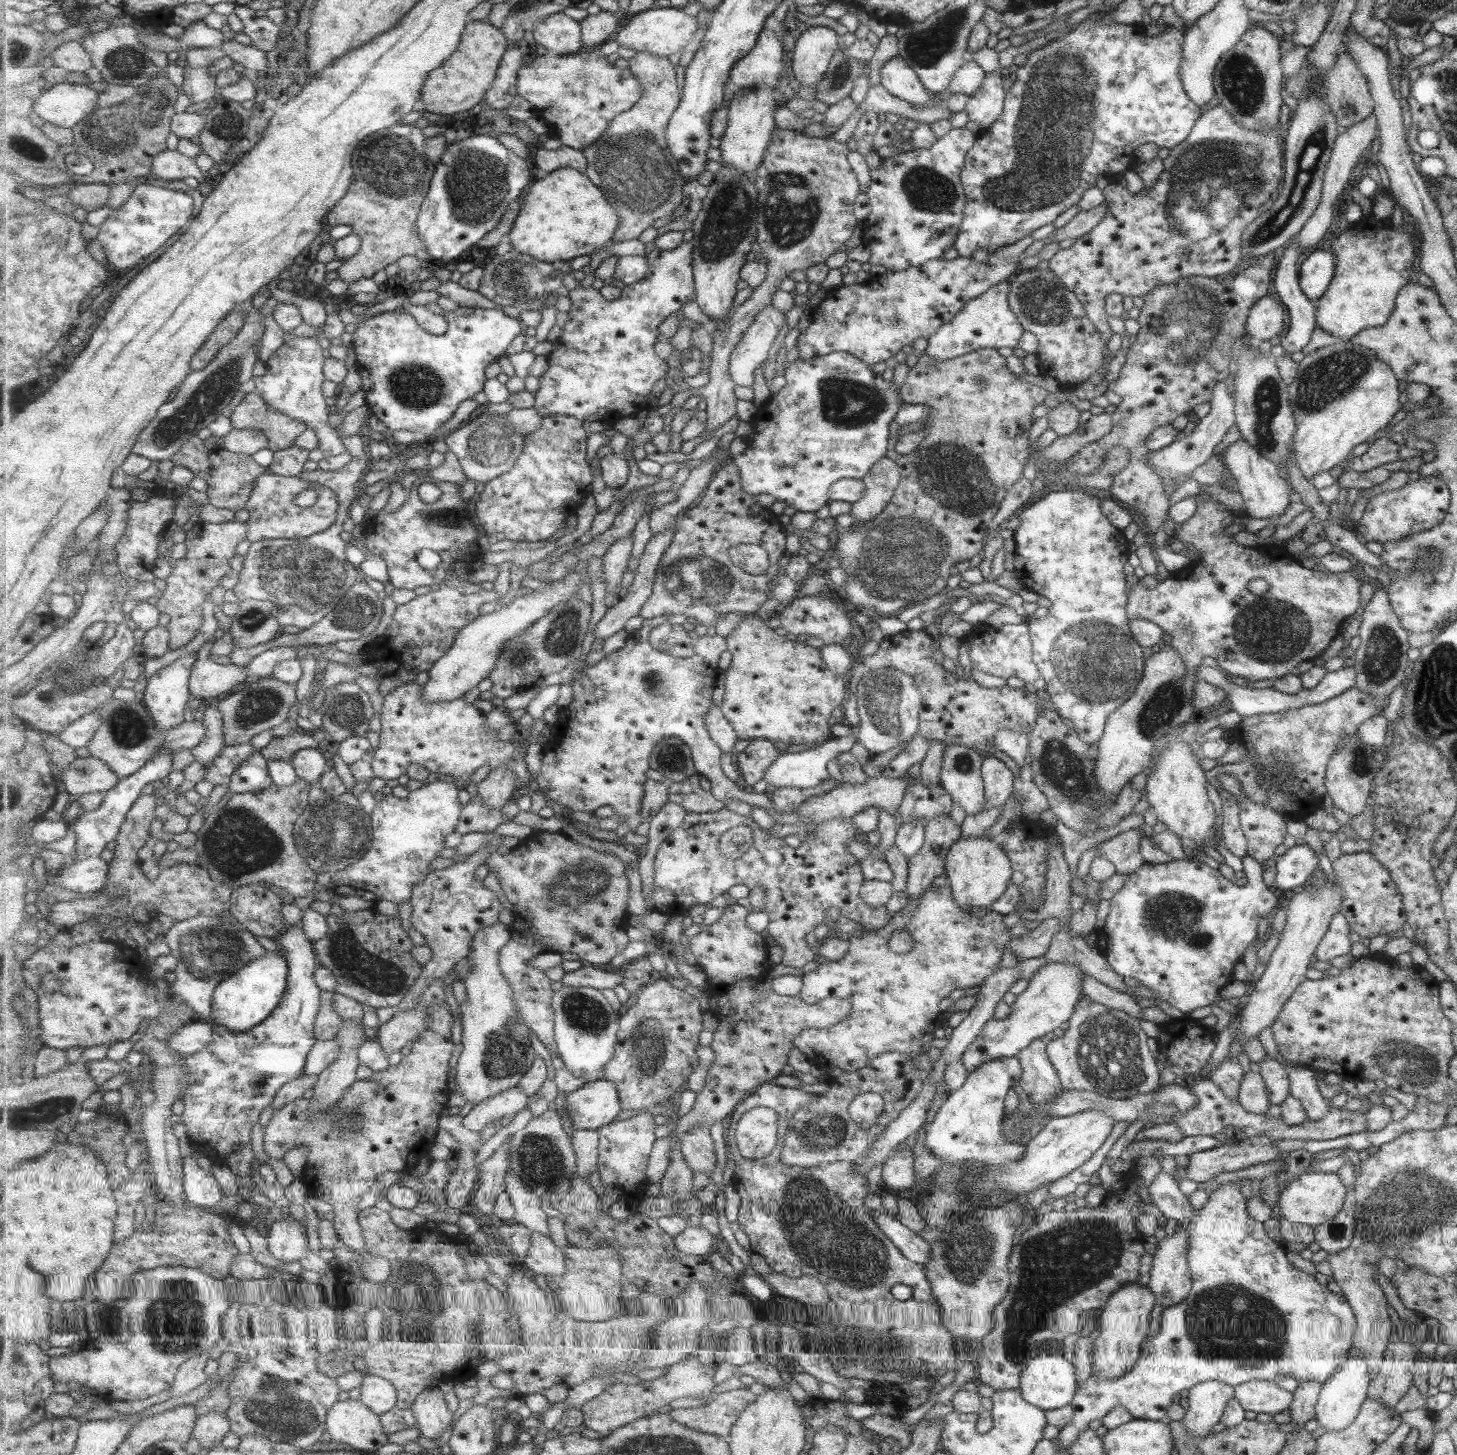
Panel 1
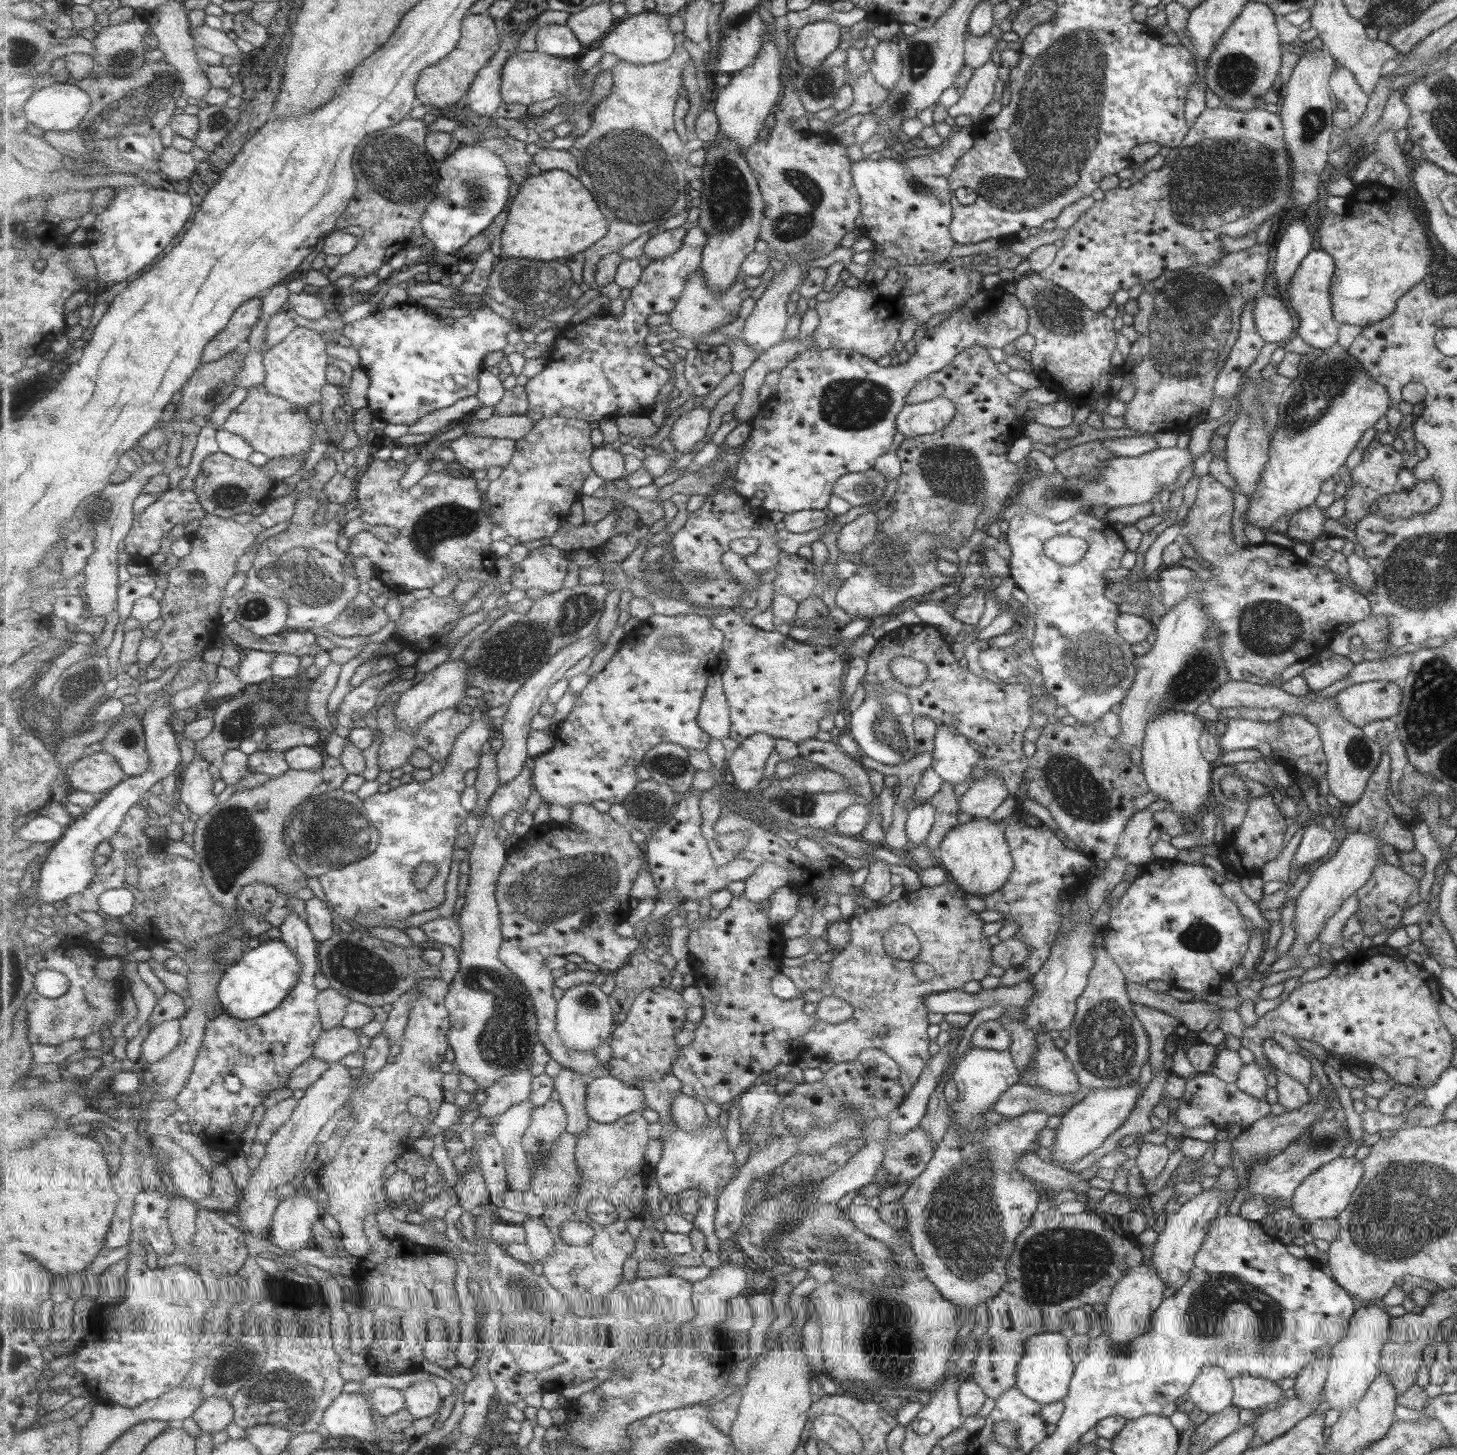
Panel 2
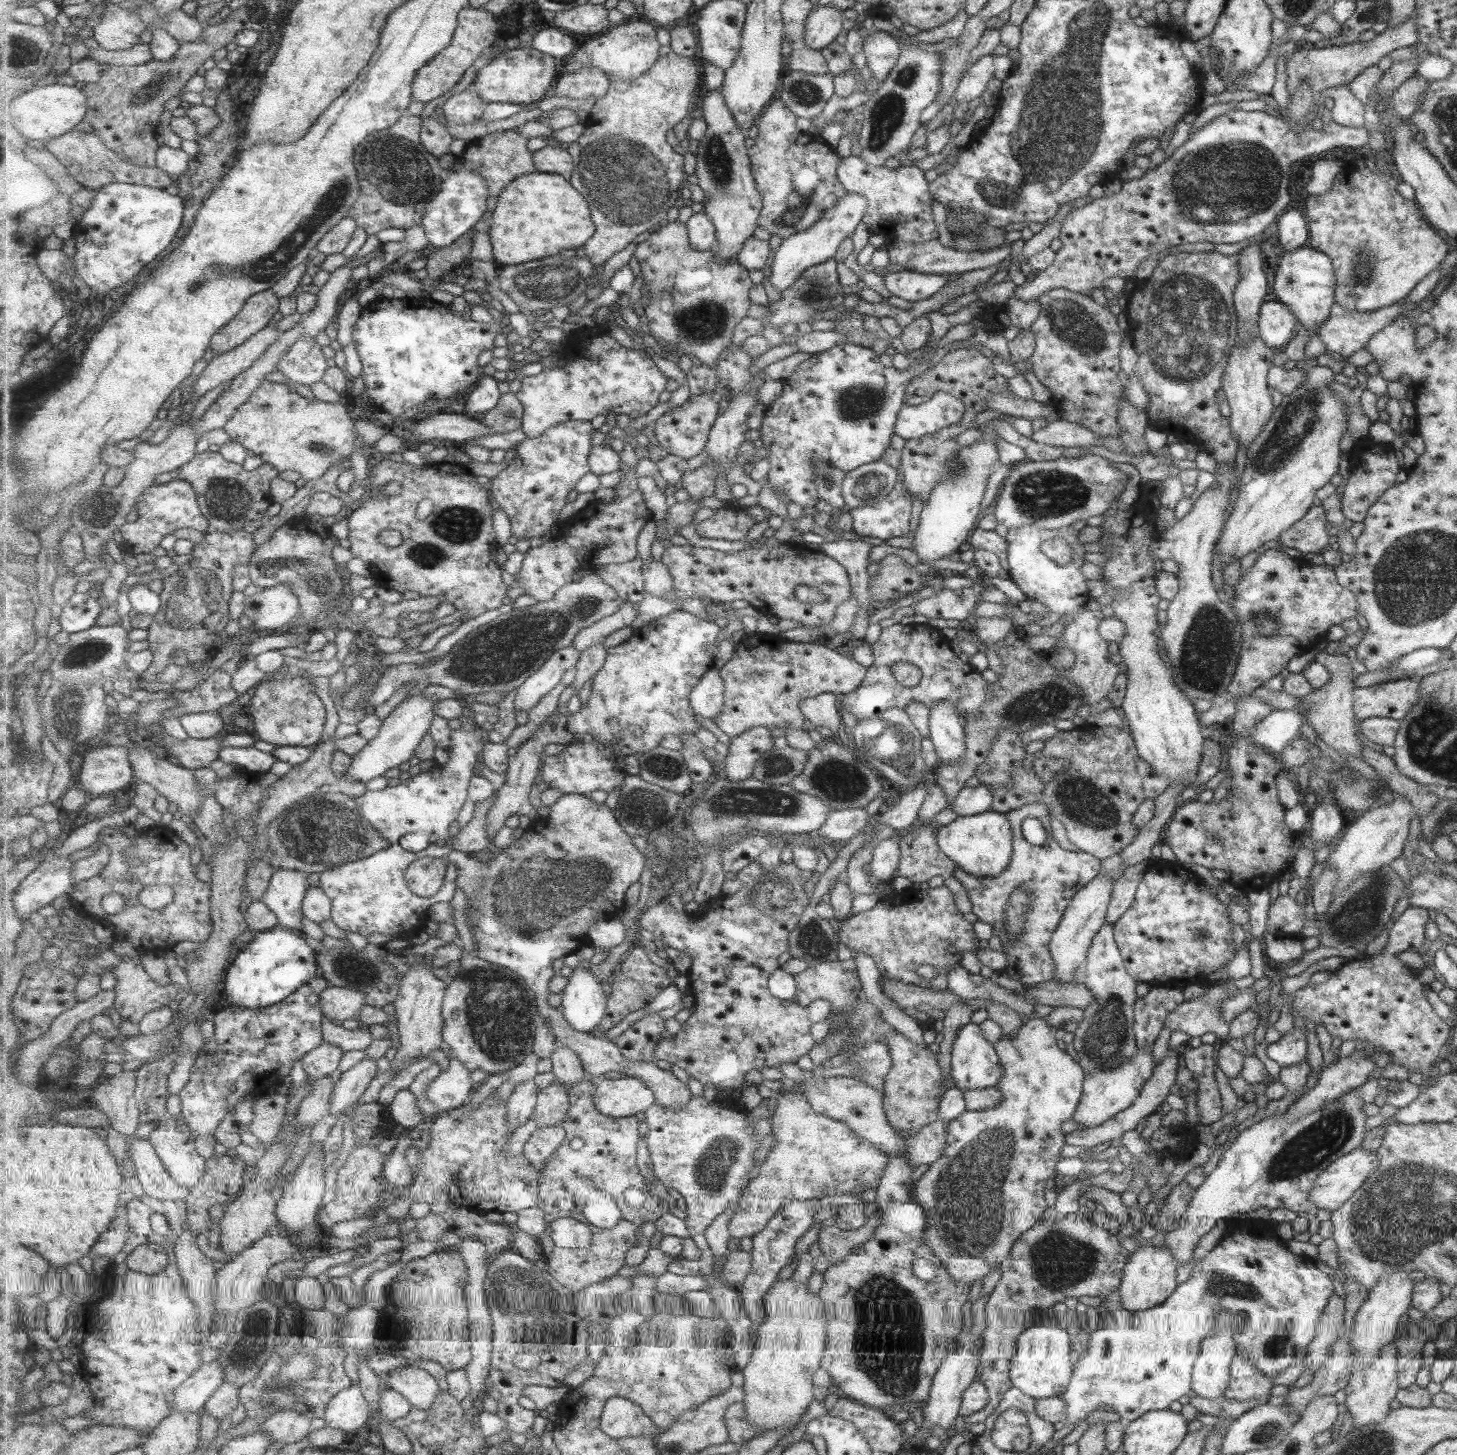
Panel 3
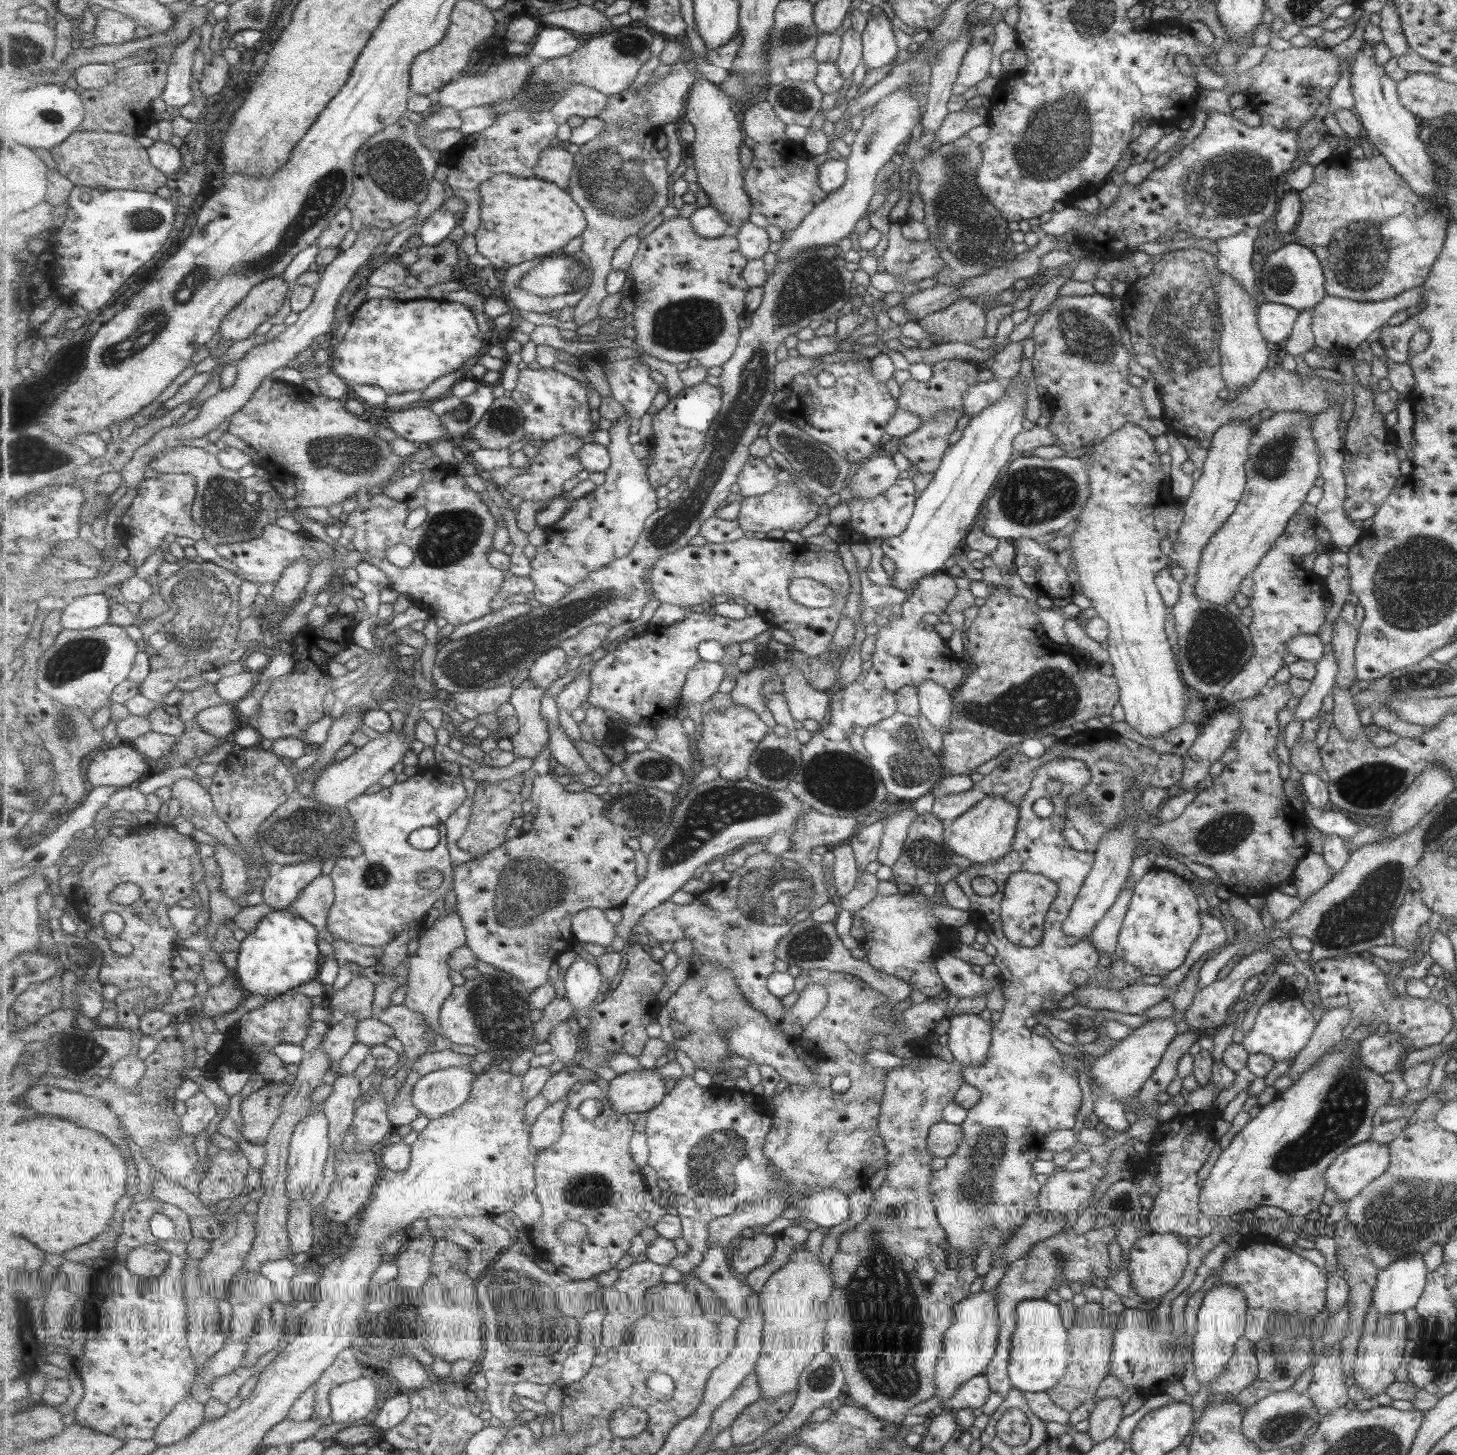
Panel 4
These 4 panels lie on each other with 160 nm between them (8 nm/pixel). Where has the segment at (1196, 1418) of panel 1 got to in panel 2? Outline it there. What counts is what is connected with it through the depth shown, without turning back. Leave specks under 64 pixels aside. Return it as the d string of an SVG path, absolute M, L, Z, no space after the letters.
M1219 1366L1201 1367L1185 1398L1203 1414L1221 1412L1232 1404L1232 1383Z

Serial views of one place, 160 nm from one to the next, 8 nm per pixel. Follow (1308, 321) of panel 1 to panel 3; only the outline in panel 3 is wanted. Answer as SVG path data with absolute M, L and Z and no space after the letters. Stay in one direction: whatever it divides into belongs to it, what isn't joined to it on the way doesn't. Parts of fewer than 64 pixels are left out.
M1287 209L1276 220L1277 236L1285 253L1303 247L1308 235L1306 219L1295 209Z

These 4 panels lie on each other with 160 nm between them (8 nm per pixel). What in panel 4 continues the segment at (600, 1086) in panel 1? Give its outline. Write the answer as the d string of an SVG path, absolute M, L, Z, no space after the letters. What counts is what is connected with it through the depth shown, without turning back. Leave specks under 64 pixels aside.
M643 1069L617 1075L609 1082L608 1092L619 1112L648 1113L663 1102L668 1095L668 1086L661 1073Z

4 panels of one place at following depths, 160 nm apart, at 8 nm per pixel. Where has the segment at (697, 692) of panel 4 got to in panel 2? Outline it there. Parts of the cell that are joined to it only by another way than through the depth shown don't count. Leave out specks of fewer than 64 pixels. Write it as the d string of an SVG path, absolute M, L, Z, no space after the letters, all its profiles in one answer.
M722 673L709 677L698 720L701 728L716 740L723 741L729 737L732 720Z

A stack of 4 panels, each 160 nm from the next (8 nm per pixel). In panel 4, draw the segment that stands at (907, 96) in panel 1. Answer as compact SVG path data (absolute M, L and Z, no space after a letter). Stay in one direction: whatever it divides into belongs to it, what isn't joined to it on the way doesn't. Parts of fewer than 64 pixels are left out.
M885 13L866 19L865 28L860 35L862 36L861 64L865 68L881 68L889 65L895 58L898 48L895 46L891 21Z

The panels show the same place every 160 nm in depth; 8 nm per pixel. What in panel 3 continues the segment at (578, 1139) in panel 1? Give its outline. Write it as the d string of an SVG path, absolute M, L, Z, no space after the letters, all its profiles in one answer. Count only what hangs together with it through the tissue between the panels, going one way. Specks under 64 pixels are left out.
M558 1045L550 1059L554 1064L552 1072L555 1074L555 1080L567 1088L589 1078L581 1057L572 1048Z

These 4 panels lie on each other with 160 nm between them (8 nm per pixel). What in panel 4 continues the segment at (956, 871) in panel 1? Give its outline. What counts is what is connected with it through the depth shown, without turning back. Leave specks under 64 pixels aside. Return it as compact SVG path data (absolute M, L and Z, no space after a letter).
M999 796L981 797L973 808L945 824L944 840L959 856L967 857L972 864L985 864L999 860L1012 847L1012 838L1019 823L1019 808Z

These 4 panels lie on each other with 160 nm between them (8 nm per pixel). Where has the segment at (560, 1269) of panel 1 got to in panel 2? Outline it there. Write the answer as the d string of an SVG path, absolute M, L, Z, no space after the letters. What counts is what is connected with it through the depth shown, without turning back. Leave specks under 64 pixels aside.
M528 1215L522 1225L526 1229L526 1247L530 1250L534 1262L542 1265L549 1256L555 1254L553 1234L542 1217Z

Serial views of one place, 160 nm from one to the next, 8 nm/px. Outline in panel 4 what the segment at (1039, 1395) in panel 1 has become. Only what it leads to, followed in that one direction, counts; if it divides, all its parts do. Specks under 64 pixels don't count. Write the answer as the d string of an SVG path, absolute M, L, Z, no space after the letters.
M1023 1300L1016 1305L1016 1326L1012 1332L1007 1373L1013 1388L1024 1392L1044 1392L1059 1382L1065 1372L1068 1348L1058 1306L1045 1300Z

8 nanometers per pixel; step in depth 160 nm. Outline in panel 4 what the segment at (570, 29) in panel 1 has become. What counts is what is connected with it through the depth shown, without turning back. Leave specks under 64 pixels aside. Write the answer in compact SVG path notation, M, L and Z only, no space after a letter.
M544 26L531 52L548 61L573 54L579 47L579 40L571 31Z

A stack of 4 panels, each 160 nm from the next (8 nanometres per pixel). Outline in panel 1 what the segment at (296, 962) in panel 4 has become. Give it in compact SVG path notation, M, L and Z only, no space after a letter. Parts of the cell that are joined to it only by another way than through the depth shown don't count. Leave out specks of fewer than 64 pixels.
M280 950L249 961L237 974L226 978L216 988L212 1016L208 1022L225 1025L233 1032L247 1032L268 1020L288 991L289 969L288 960Z

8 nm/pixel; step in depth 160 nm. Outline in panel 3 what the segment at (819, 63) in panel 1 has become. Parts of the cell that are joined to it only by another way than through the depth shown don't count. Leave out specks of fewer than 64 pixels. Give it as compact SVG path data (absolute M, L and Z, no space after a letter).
M816 4L809 11L808 18L806 19L804 46L816 51L827 47L839 34L843 19L844 17L839 7Z

